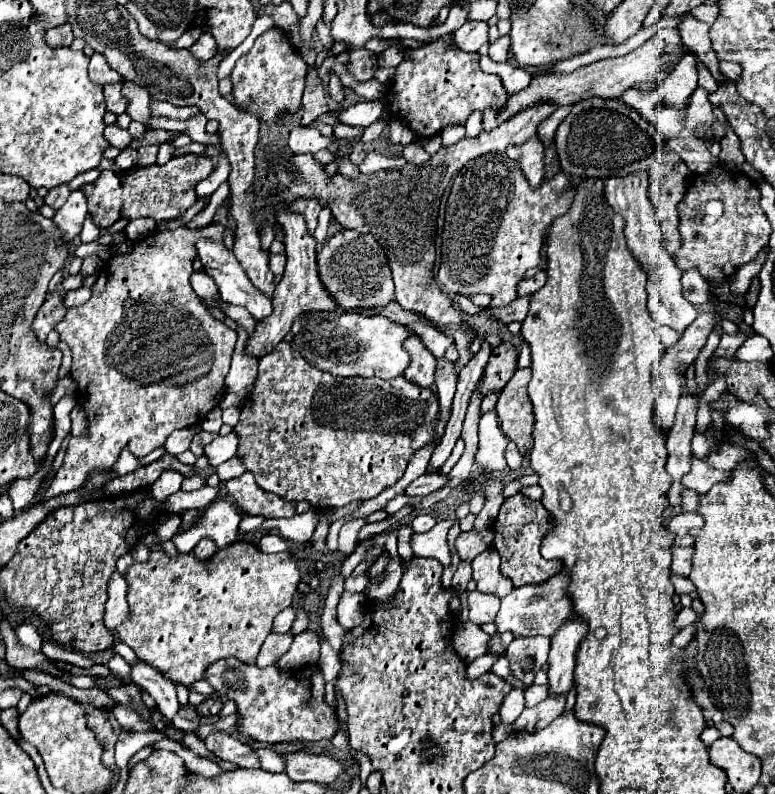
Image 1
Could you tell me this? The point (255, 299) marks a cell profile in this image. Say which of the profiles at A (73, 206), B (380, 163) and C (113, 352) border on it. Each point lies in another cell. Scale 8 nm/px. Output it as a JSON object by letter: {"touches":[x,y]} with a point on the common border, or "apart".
{"A":"apart","B":"apart","C":{"touches":[203,238]}}

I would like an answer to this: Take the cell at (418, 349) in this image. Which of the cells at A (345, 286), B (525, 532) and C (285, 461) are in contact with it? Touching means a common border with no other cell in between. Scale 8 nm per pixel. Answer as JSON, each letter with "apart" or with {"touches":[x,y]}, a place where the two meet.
{"A":"apart","B":"apart","C":{"touches":[416,384]}}

